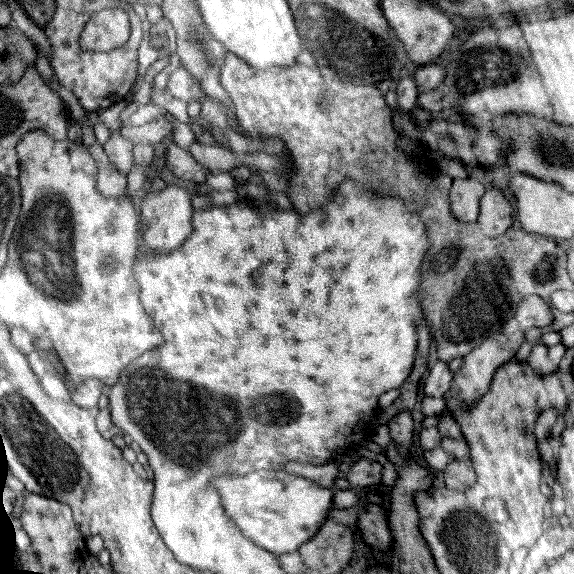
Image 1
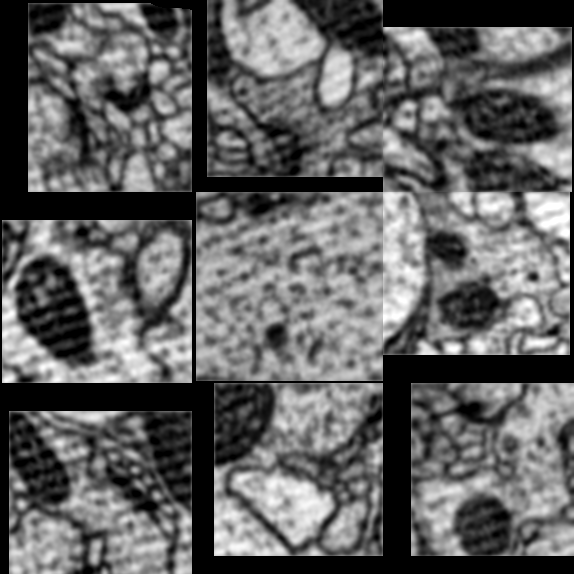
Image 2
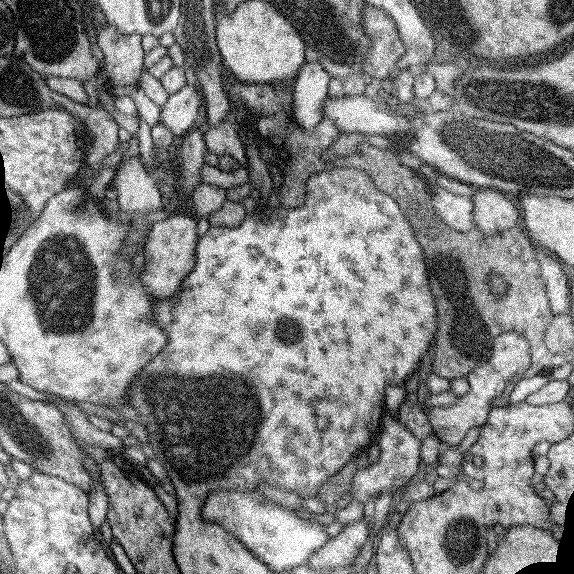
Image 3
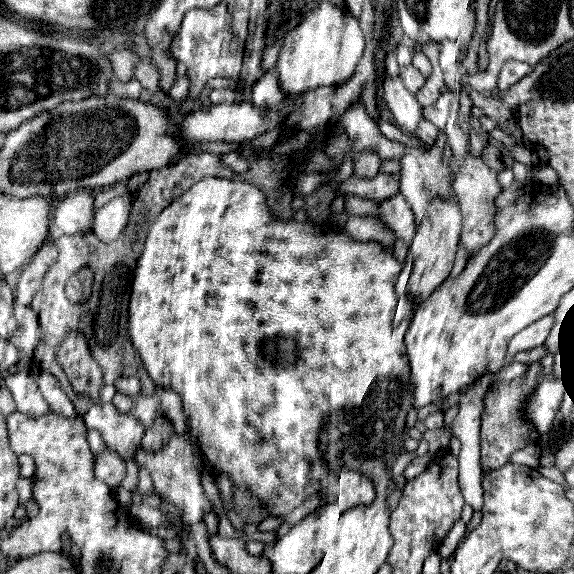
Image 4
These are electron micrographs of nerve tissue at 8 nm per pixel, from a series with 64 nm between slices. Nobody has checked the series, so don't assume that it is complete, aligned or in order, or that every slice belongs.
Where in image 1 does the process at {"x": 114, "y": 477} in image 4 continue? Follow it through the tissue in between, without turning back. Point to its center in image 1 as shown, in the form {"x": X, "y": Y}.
{"x": 436, "y": 459}

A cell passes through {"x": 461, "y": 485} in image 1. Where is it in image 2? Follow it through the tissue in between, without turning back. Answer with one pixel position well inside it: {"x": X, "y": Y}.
{"x": 473, "y": 454}

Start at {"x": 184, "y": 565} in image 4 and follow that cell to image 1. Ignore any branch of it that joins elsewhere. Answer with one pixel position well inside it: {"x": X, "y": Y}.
{"x": 373, "y": 528}

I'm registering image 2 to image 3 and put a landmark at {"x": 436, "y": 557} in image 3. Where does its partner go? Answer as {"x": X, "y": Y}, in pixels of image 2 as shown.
{"x": 455, "y": 538}

